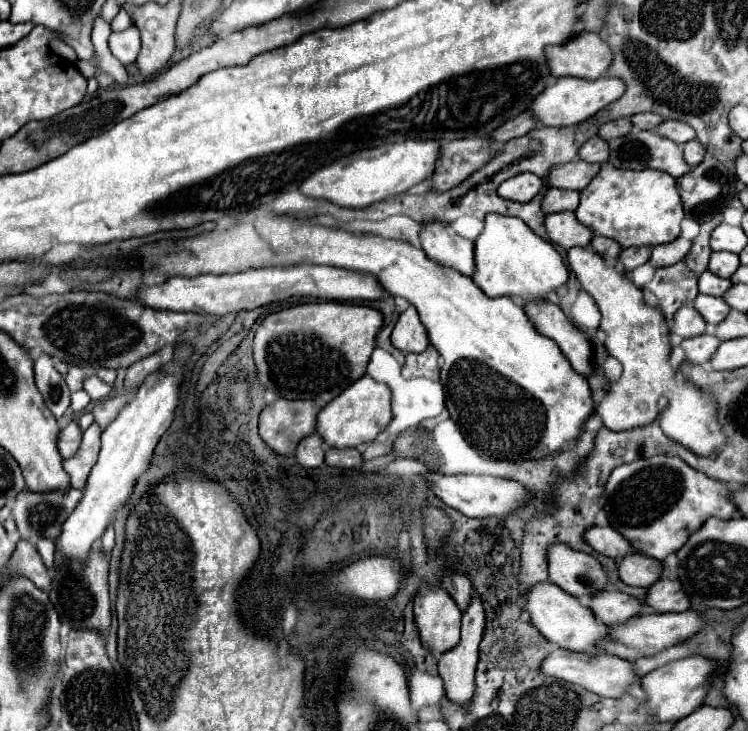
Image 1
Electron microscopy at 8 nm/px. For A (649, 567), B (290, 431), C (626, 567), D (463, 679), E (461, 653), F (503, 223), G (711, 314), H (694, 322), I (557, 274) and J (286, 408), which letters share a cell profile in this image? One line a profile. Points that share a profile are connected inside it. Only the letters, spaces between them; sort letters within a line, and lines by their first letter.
A C
B J
D E
F I
G
H

